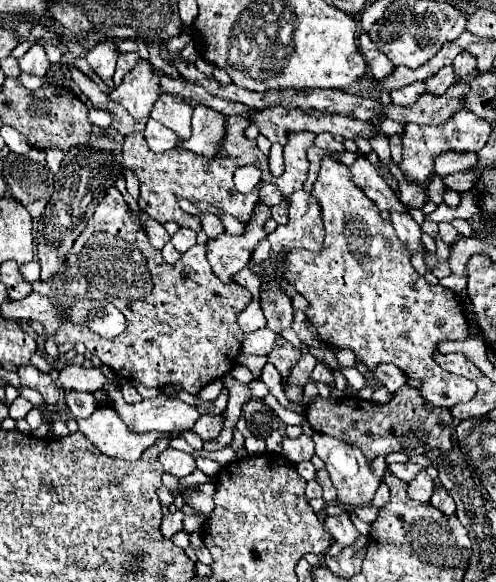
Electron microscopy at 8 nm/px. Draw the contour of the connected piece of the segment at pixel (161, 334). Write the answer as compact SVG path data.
M116 186L108 188L106 196L96 206L94 216L88 220L82 234L76 238L68 254L68 278L56 278L56 282L34 282L32 290L50 298L56 306L68 308L76 300L106 300L112 302L126 316L126 330L118 338L102 338L86 324L62 322L54 334L56 344L82 342L92 356L100 358L116 376L126 380L138 380L148 388L164 388L168 384L180 384L188 394L198 394L204 386L224 378L238 358L238 348L244 340L244 332L236 322L236 316L250 304L252 294L232 282L222 284L216 280L208 260L204 258L204 244L196 244L176 264L166 264L160 250L152 248L144 228L134 220L126 200Z

